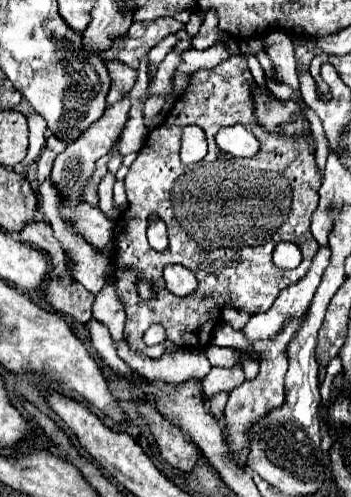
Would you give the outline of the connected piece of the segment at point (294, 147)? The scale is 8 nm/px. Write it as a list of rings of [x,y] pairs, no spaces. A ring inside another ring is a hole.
[[[230,56],[228,60],[220,62],[220,64],[218,64],[216,68],[212,68],[212,70],[204,70],[204,68],[202,68],[202,70],[198,70],[196,74],[192,74],[192,80],[190,80],[188,88],[182,92],[182,96],[176,98],[176,102],[174,102],[174,106],[172,106],[172,110],[168,112],[166,120],[164,120],[160,126],[156,126],[156,128],[150,130],[146,144],[142,146],[142,150],[138,152],[136,160],[134,160],[132,166],[130,166],[130,172],[128,172],[128,176],[126,176],[126,180],[124,180],[124,182],[126,182],[126,194],[128,194],[128,208],[122,212],[120,220],[116,222],[116,234],[114,234],[116,248],[118,248],[118,250],[116,250],[118,256],[114,256],[114,264],[116,264],[114,284],[116,284],[116,288],[118,288],[118,296],[120,296],[120,300],[122,300],[125,309],[126,340],[130,342],[132,350],[140,350],[140,352],[150,352],[150,354],[152,354],[152,348],[148,348],[148,346],[142,342],[142,334],[144,334],[144,332],[148,330],[148,326],[154,324],[154,322],[160,324],[160,326],[164,326],[166,336],[168,336],[176,346],[182,346],[182,348],[206,348],[206,346],[208,346],[208,340],[212,338],[212,336],[210,336],[212,330],[214,330],[216,324],[220,322],[220,308],[222,308],[224,304],[230,302],[234,308],[240,308],[240,310],[246,310],[246,312],[252,312],[252,314],[266,312],[266,310],[272,306],[272,302],[276,300],[276,296],[278,296],[284,288],[288,288],[290,284],[296,284],[300,278],[306,276],[306,272],[308,272],[308,268],[310,268],[310,264],[312,264],[312,258],[316,256],[316,252],[318,252],[318,248],[320,248],[320,246],[316,244],[312,232],[310,232],[310,216],[312,216],[312,212],[316,210],[316,204],[318,204],[318,188],[320,188],[320,176],[318,176],[318,168],[316,168],[316,162],[314,162],[314,152],[308,152],[308,148],[304,148],[304,144],[296,144],[296,140],[292,140],[292,136],[288,136],[288,140],[280,140],[280,136],[264,136],[264,134],[262,134],[262,136],[260,136],[260,150],[258,150],[258,154],[252,156],[252,158],[234,158],[234,156],[230,156],[230,154],[220,152],[220,150],[216,148],[216,144],[214,144],[214,134],[216,134],[220,128],[224,128],[224,126],[242,124],[242,126],[246,126],[248,130],[256,130],[256,120],[252,120],[252,100],[248,100],[248,84],[252,84],[252,74],[250,74],[248,64],[246,64],[246,60],[244,60],[242,56]],[[190,124],[196,124],[196,126],[202,128],[202,132],[206,134],[206,140],[208,140],[208,154],[206,154],[204,160],[186,166],[186,164],[180,162],[180,158],[178,158],[178,162],[176,162],[176,158],[172,158],[172,156],[176,156],[176,152],[170,152],[170,150],[180,150],[180,134],[182,134],[182,128],[184,128],[184,126],[190,126]],[[150,212],[160,214],[162,220],[164,220],[164,224],[168,226],[170,246],[168,246],[166,252],[156,252],[156,250],[152,250],[150,244],[148,244],[148,240],[146,240],[146,218],[148,218]],[[280,240],[288,240],[288,242],[294,242],[294,244],[300,246],[304,258],[302,258],[302,264],[300,264],[298,268],[294,268],[294,270],[280,270],[280,268],[274,266],[274,262],[272,262],[272,250],[274,250],[274,246],[276,246]],[[172,262],[182,264],[182,266],[188,266],[188,268],[196,274],[196,278],[198,278],[198,288],[196,288],[194,294],[180,298],[180,296],[174,296],[174,294],[170,294],[170,292],[166,290],[164,278],[162,278],[162,268],[164,268],[166,264],[172,264]],[[136,272],[140,272],[144,278],[148,278],[148,280],[154,284],[156,296],[154,296],[152,300],[140,300],[140,296],[136,296],[136,284],[134,284],[134,282],[136,282]]]

